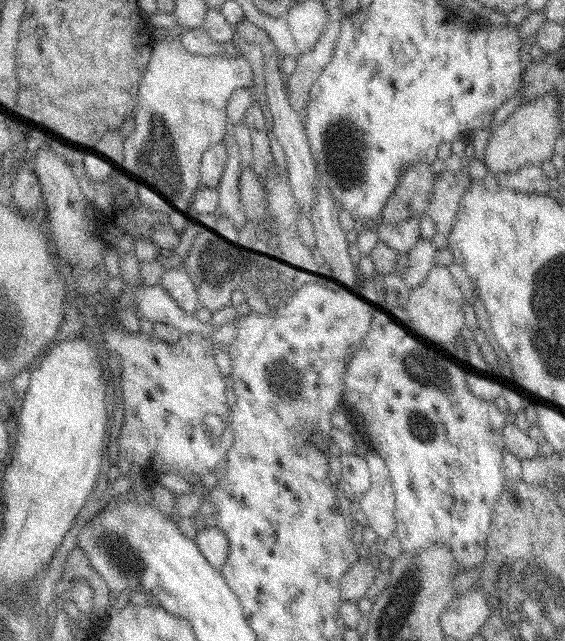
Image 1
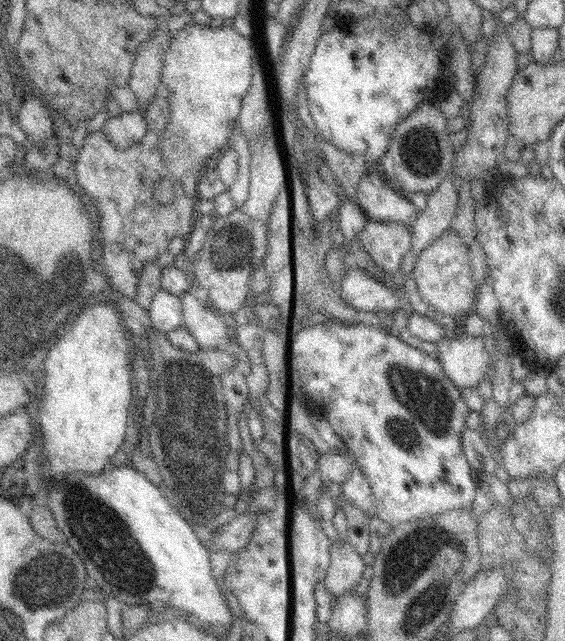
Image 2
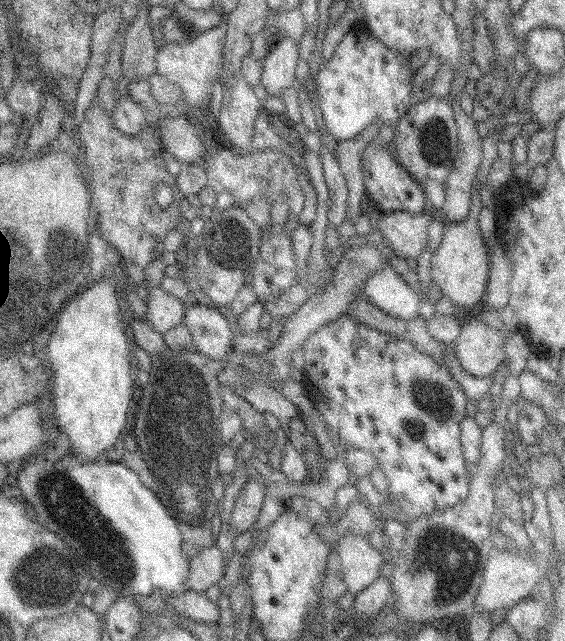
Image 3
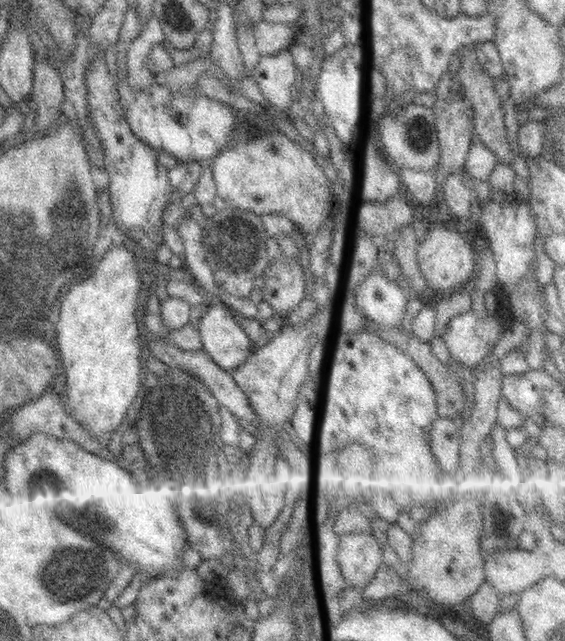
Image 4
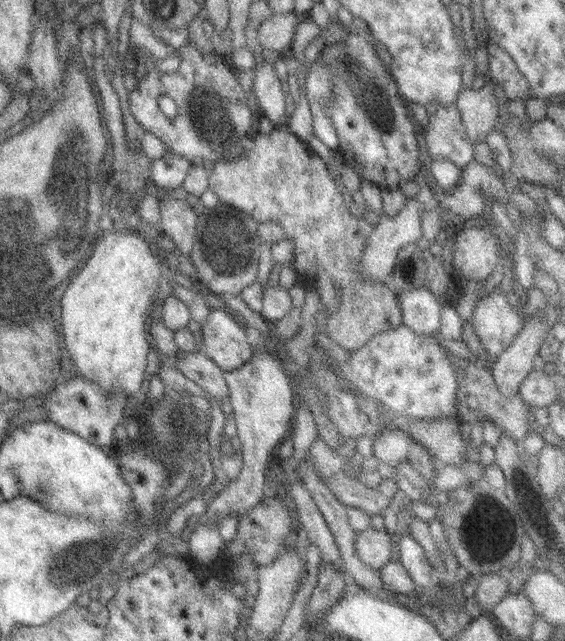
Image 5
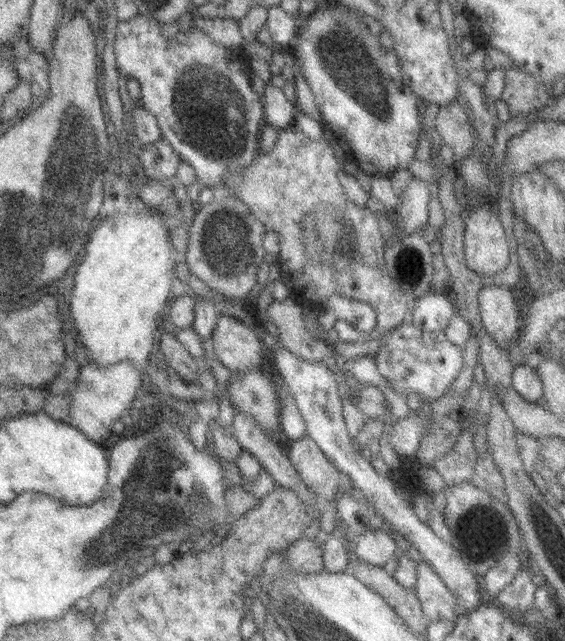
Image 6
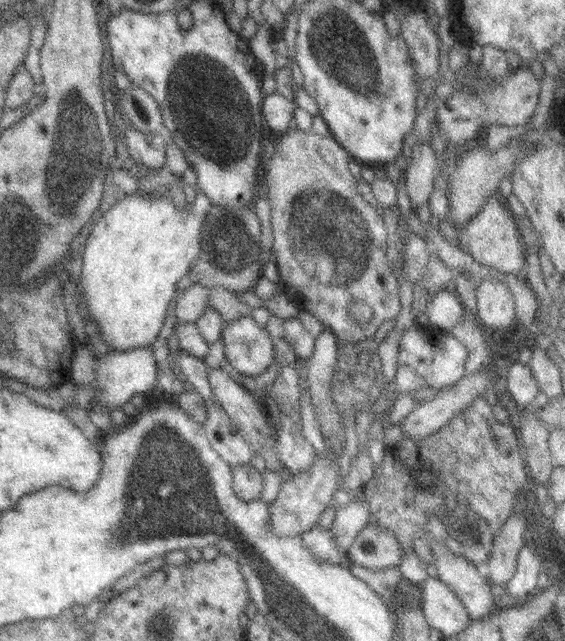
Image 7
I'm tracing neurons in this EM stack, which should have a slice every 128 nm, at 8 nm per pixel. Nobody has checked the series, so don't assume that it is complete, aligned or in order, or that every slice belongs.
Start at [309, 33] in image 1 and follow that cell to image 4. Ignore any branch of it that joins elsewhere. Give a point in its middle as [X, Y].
[276, 75]

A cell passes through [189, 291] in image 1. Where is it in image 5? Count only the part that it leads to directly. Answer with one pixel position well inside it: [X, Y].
[225, 342]

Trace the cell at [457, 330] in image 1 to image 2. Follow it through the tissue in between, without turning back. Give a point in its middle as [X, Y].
[442, 274]

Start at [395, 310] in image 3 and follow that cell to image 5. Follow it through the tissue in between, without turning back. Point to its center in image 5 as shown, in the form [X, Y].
[420, 311]

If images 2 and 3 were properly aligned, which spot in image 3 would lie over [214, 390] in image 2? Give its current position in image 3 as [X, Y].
[205, 390]

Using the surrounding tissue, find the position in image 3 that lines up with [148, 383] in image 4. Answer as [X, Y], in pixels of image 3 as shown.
[147, 382]

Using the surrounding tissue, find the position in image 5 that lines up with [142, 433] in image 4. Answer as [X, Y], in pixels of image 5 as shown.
[141, 432]

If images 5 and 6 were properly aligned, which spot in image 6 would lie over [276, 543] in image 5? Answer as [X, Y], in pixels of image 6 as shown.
[276, 543]

